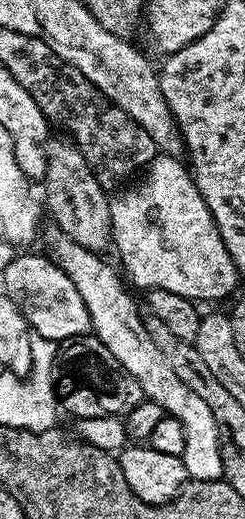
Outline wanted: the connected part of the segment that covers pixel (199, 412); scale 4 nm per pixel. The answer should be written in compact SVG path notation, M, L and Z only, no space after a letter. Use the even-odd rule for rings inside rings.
M51 229L50 246L54 249L53 257L56 259L76 289L80 292L84 305L88 308L88 316L91 317L92 333L132 372L132 376L140 384L143 395L149 401L160 404L162 410L169 417L180 420L184 428L184 452L181 460L187 475L196 482L216 482L223 477L222 472L222 434L216 424L216 416L212 411L176 372L172 372L172 364L156 348L152 336L146 331L143 315L138 315L138 306L134 303L132 295L126 291L127 283L123 275L117 269L113 270L108 263L91 250L85 250L80 244L76 244L67 234L61 230Z

